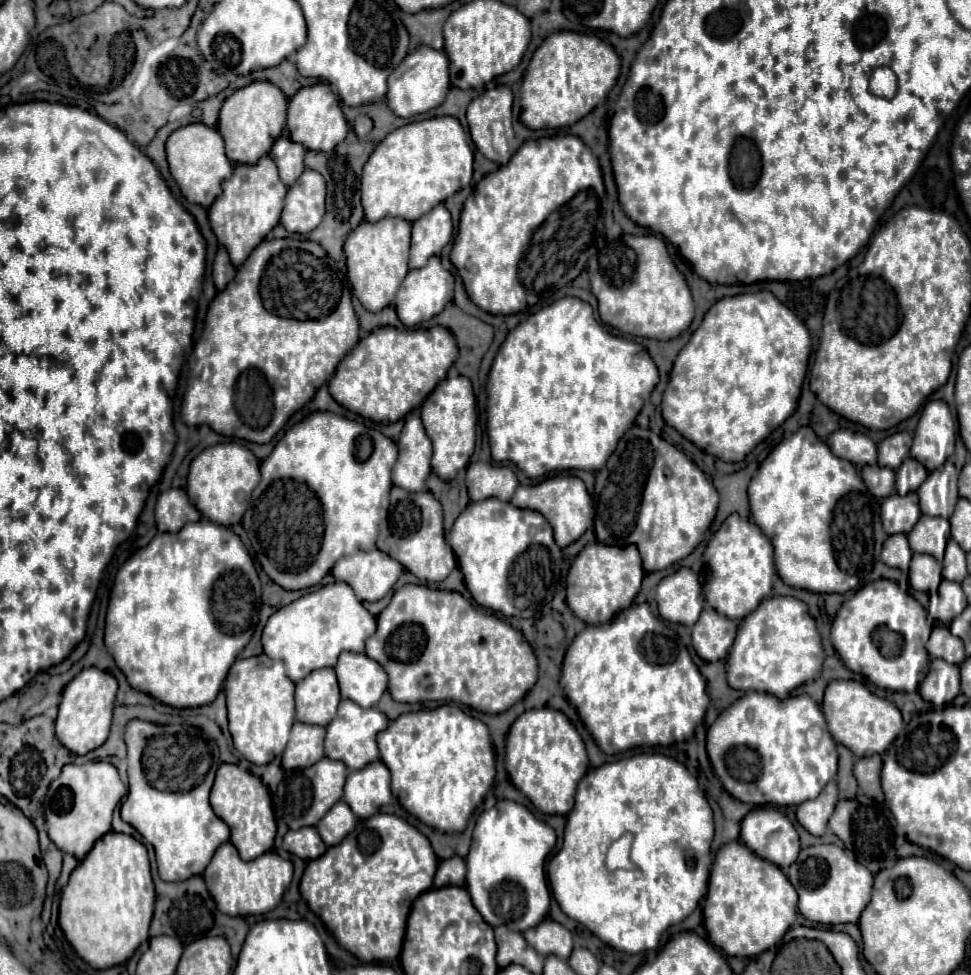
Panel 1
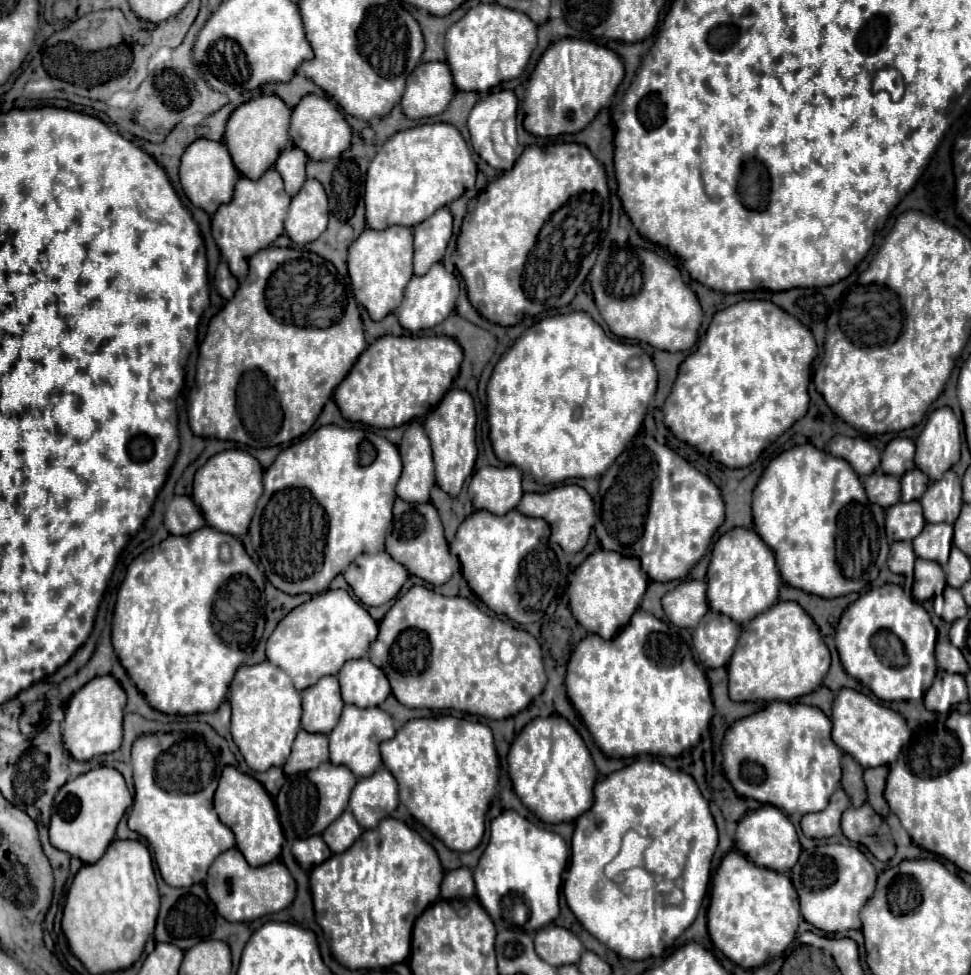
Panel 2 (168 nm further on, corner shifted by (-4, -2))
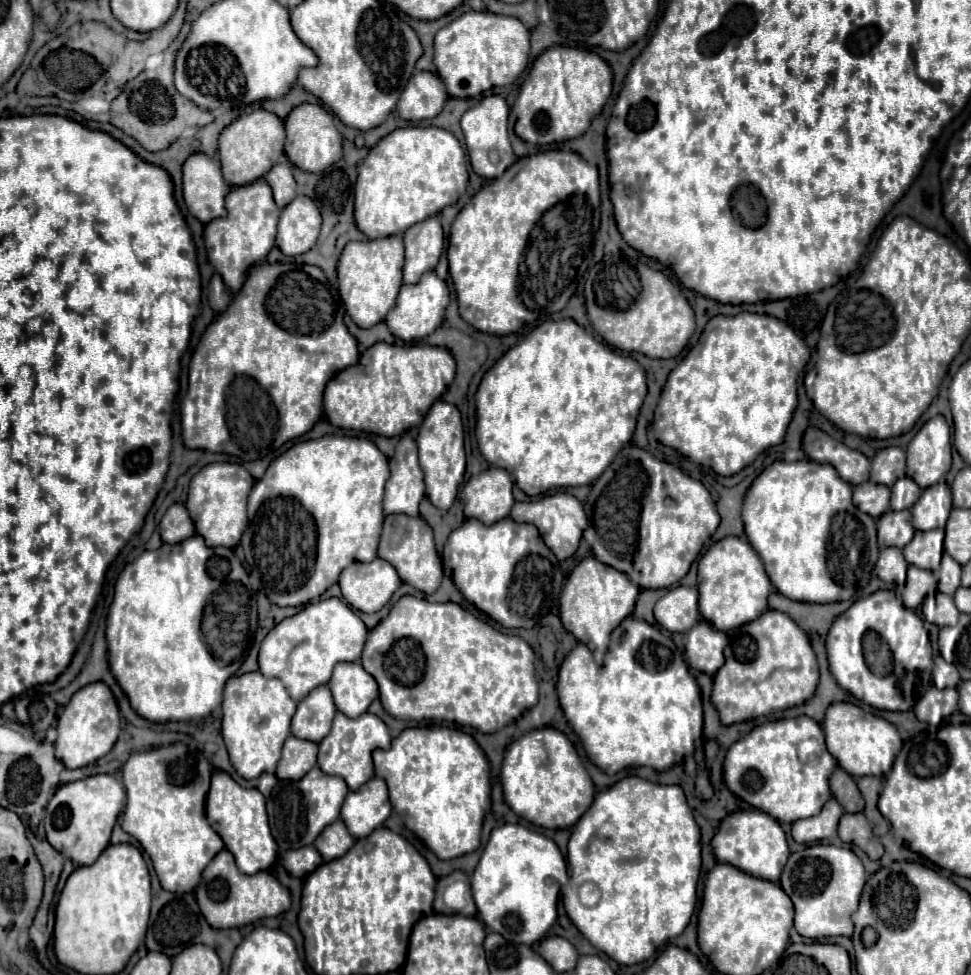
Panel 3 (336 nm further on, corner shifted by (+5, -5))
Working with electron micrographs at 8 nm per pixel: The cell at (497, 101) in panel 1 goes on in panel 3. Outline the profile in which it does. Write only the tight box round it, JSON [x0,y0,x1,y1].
[460,96,516,180]

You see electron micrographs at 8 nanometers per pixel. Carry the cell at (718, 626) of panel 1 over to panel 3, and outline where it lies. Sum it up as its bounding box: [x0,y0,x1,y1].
[686,622,728,676]

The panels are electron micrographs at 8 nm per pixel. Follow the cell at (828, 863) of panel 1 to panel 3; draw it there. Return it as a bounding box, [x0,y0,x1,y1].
[780,844,866,938]

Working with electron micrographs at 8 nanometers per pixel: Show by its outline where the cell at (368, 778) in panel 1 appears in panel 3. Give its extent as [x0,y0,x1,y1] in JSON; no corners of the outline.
[342,776,392,838]

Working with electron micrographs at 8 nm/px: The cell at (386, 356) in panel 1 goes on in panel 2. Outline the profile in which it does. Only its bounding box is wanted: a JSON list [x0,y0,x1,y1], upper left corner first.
[335,335,463,429]

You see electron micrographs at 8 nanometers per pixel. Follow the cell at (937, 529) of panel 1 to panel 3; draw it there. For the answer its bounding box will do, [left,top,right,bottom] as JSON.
[904,530,944,570]

